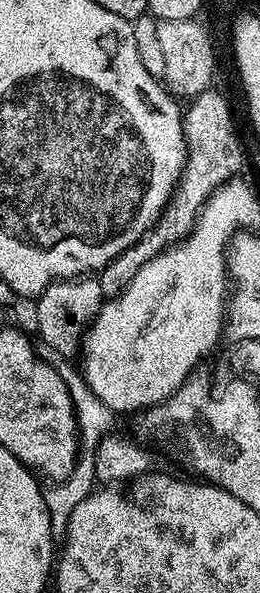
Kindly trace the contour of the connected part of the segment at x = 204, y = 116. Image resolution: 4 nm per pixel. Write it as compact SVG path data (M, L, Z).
M215 89L201 91L189 100L190 108L185 108L182 117L182 132L186 134L186 167L178 179L174 194L166 202L161 217L153 227L136 241L124 253L120 253L97 276L102 286L103 296L113 297L124 290L136 277L139 269L161 251L174 246L186 238L194 227L194 222L206 204L206 200L222 186L239 174L242 167L242 147L238 144L238 135L234 132L234 119L230 116L230 107L226 99Z

